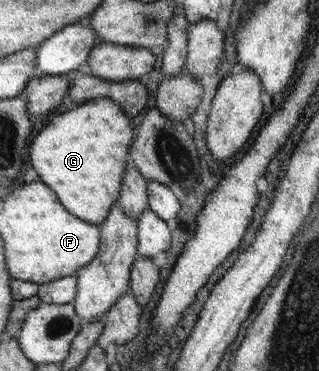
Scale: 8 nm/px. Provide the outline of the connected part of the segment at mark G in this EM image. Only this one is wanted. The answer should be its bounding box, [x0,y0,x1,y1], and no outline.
[29,99,135,226]

